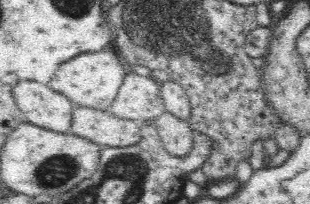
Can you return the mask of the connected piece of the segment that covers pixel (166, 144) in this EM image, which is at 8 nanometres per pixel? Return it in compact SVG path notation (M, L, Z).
M164 111L155 120L160 140L166 153L174 156L186 156L193 150L195 134L189 122L168 111Z

